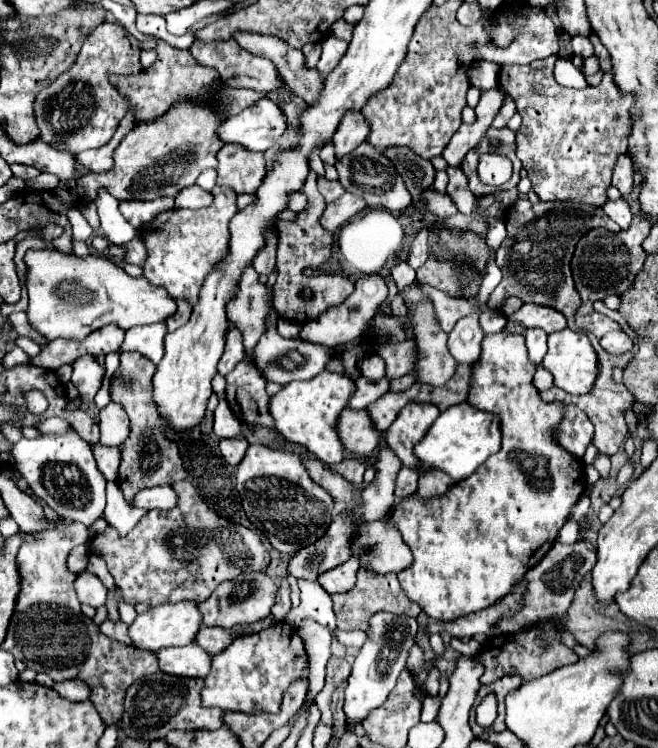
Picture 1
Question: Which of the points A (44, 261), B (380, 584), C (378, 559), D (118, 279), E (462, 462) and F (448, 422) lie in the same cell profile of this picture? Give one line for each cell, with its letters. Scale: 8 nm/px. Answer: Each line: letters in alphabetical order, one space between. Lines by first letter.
A D
B
C
E F

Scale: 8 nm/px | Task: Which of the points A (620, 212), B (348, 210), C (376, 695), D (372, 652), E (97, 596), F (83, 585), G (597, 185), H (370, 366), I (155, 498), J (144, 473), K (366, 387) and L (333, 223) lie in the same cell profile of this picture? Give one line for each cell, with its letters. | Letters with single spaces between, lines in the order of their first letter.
A
B L
C D
E F
G
H
I
J
K

